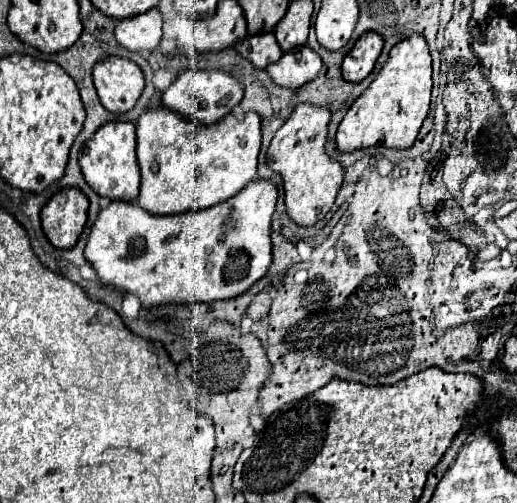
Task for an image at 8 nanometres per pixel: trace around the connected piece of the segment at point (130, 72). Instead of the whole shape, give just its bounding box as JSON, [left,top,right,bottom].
[93,57,145,115]

